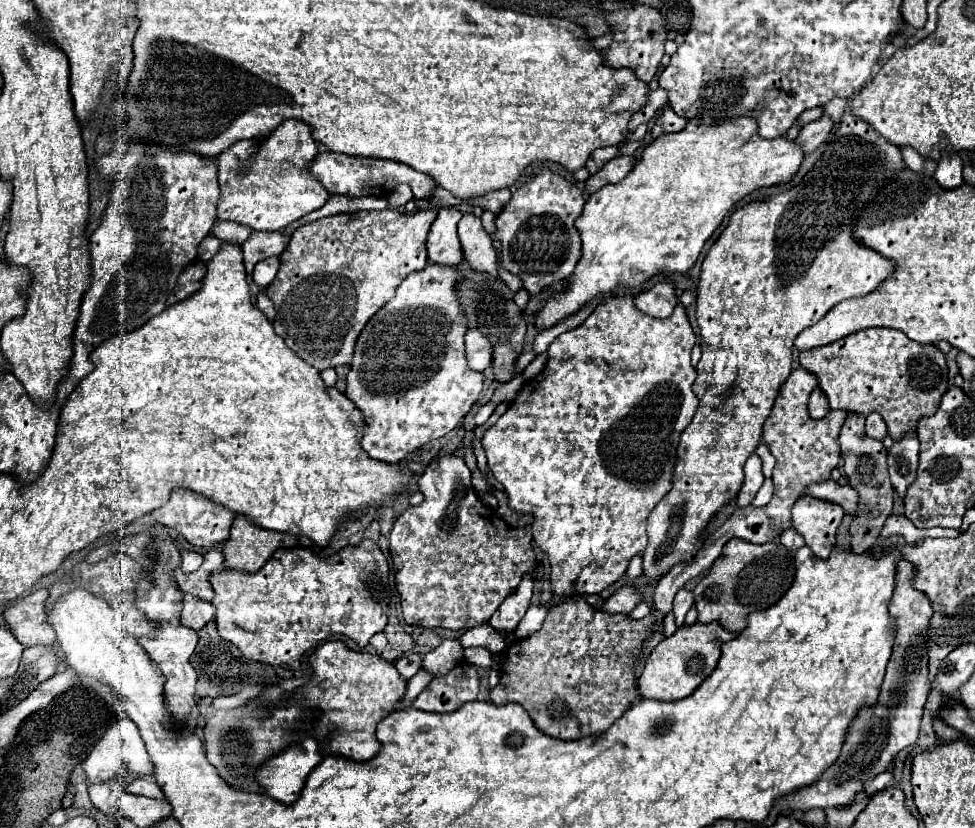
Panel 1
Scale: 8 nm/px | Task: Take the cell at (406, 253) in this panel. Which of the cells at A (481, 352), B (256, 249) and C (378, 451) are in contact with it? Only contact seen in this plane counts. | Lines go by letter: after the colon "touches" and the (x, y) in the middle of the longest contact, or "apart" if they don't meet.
A: apart
B: touches (285, 248)
C: touches (380, 308)

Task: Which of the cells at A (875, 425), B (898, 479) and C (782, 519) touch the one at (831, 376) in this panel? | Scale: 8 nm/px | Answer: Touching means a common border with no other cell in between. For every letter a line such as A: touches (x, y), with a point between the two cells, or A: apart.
A: touches (882, 419)
B: touches (904, 436)
C: touches (812, 374)

